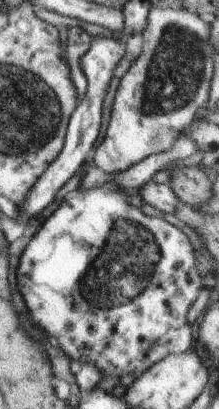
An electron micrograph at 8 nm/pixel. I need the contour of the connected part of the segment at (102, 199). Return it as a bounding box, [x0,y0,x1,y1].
[17,181,203,380]

